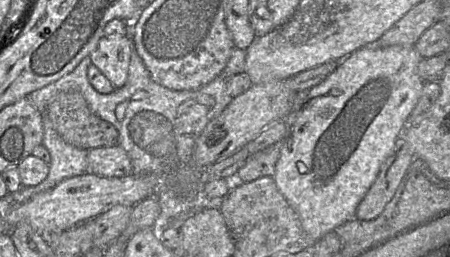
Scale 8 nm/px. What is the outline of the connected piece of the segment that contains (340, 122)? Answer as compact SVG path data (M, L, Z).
M370 46L359 49L344 58L325 81L311 88L308 101L293 115L273 178L299 216L304 230L314 240L356 219L358 205L377 178L382 164L392 154L421 97L424 82L417 71L421 59L414 47Z

